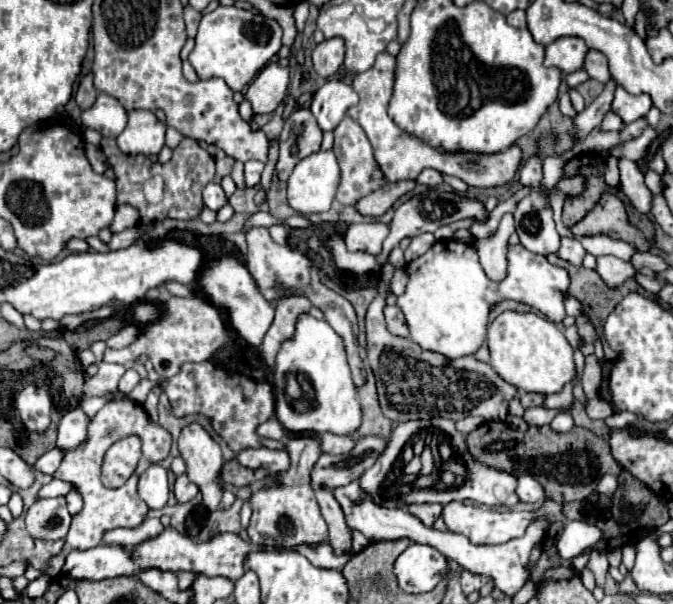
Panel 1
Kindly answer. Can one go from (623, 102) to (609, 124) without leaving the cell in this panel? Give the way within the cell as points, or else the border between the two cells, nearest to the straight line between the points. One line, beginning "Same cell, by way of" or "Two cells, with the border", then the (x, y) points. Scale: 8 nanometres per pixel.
Two cells, with the border (611, 110), (614, 113), (616, 113), (618, 117), (620, 117), (623, 126)

